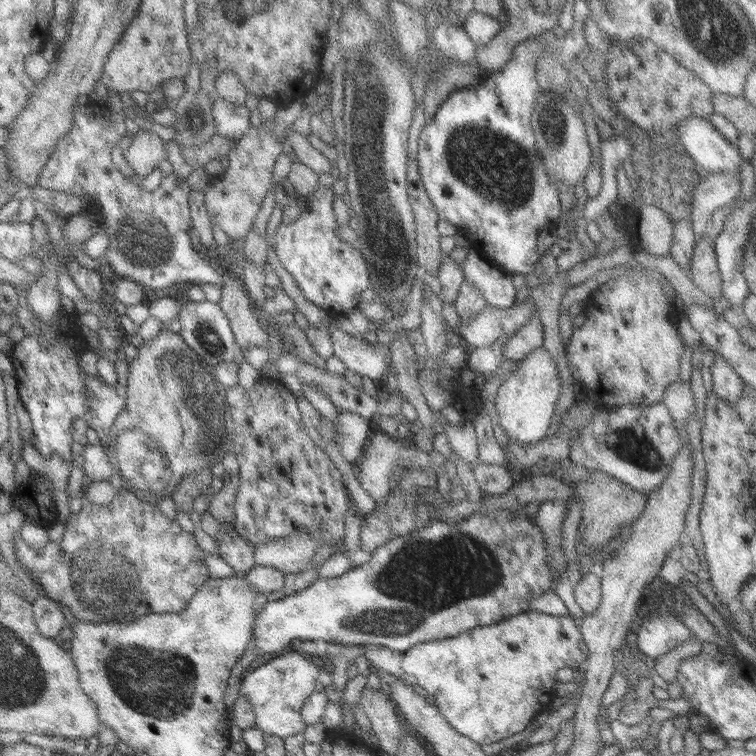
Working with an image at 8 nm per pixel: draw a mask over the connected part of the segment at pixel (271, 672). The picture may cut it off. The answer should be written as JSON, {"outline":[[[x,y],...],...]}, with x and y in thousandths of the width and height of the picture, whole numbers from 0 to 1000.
{"outline":[[[381,858],[347,881],[335,886],[328,885],[319,896],[313,917],[329,926],[337,951],[337,963],[348,972],[364,974],[373,979],[398,972],[403,962],[396,939],[417,913],[421,888],[419,881],[411,874],[403,873]]]}

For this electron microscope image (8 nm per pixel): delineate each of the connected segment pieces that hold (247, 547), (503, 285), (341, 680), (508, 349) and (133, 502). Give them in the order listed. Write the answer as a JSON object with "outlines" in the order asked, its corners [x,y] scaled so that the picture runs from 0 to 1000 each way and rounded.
{"outlines":[[[[290,690],[296,704],[282,712],[288,722],[288,733],[303,747],[311,758],[323,758],[332,753],[336,746],[333,737],[336,724],[327,718],[324,713],[319,713],[310,702],[308,692]]],[[[624,329],[608,349],[608,356],[614,370],[624,373],[646,405],[671,407],[679,402],[687,376],[684,368],[647,349]]],[[[434,852],[431,857],[433,862],[427,870],[440,880],[437,890],[437,894],[440,896],[438,910],[440,913],[454,913],[460,902],[459,882],[470,878],[470,872],[481,866],[481,860],[478,853],[448,854]]],[[[710,413],[702,417],[702,425],[689,433],[684,440],[676,443],[661,460],[664,476],[676,476],[684,480],[696,472],[704,463],[717,458],[718,443]]],[[[160,647],[157,653],[144,664],[144,667],[126,669],[120,664],[116,664],[116,659],[108,657],[108,671],[104,673],[102,680],[93,680],[87,692],[85,692],[86,701],[83,710],[78,716],[63,716],[54,725],[44,728],[38,725],[21,706],[17,710],[17,720],[20,728],[20,738],[25,749],[32,755],[30,758],[44,767],[52,786],[71,794],[74,798],[81,796],[91,804],[93,811],[103,821],[118,821],[124,824],[163,824],[176,823],[184,816],[190,816],[196,812],[231,812],[243,807],[249,792],[253,787],[265,778],[265,775],[276,767],[276,757],[269,745],[267,728],[261,722],[258,710],[254,705],[245,704],[237,697],[234,689],[221,685],[213,676],[206,671],[205,665],[200,665],[194,659],[183,659],[175,651]]]]}

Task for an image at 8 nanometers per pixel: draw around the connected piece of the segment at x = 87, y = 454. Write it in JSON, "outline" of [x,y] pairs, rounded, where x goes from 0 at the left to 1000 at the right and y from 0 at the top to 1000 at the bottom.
{"outline":[[[132,586],[112,589],[106,606],[108,606],[104,610],[107,623],[112,632],[122,638],[143,635],[147,626],[152,624],[152,618],[146,611],[144,597]]]}

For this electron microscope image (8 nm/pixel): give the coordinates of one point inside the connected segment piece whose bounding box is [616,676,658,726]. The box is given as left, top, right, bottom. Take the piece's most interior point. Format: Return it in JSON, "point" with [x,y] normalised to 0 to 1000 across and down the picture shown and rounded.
{"point":[835,944]}

